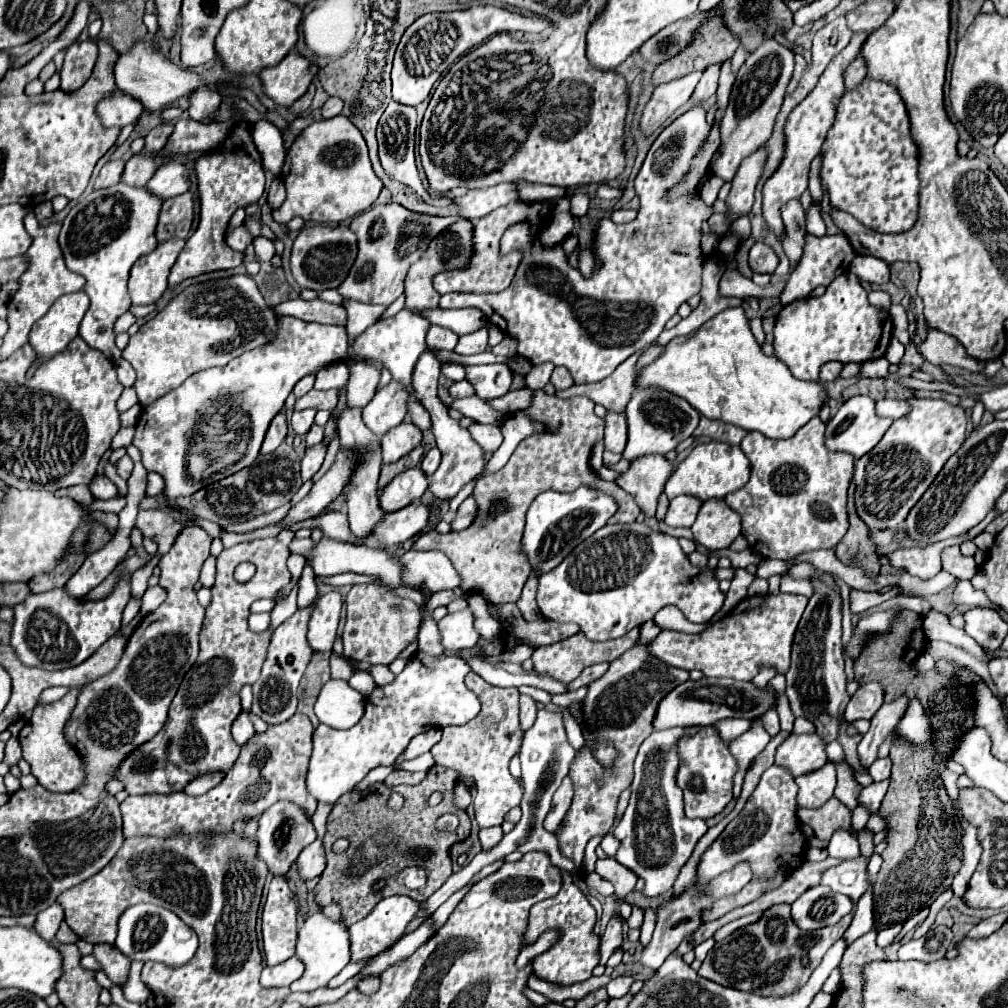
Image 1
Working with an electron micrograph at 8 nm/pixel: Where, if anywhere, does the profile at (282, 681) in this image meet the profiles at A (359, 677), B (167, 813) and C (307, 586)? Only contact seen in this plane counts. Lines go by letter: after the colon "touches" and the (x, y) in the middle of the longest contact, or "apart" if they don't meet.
A: apart
B: touches (283, 721)
C: touches (309, 603)

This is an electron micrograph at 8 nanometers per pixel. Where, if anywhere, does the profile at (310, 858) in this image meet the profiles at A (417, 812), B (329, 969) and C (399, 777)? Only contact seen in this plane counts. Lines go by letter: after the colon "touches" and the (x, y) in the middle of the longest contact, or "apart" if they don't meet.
A: touches (325, 859)
B: apart
C: apart

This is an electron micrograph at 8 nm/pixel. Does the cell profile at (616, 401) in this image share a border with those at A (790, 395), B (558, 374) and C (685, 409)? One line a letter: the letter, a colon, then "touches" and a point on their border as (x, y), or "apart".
A: touches (634, 380)
B: touches (564, 389)
C: touches (628, 401)

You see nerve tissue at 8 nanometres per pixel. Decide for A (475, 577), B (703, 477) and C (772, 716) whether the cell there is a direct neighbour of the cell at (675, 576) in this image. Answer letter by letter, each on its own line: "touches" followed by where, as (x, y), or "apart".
A: touches (620, 523)
B: apart
C: apart

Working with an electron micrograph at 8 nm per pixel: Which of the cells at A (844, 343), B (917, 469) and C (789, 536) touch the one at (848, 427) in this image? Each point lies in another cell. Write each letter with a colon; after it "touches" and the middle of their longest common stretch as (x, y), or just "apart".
A: apart
B: touches (877, 443)
C: touches (834, 451)

